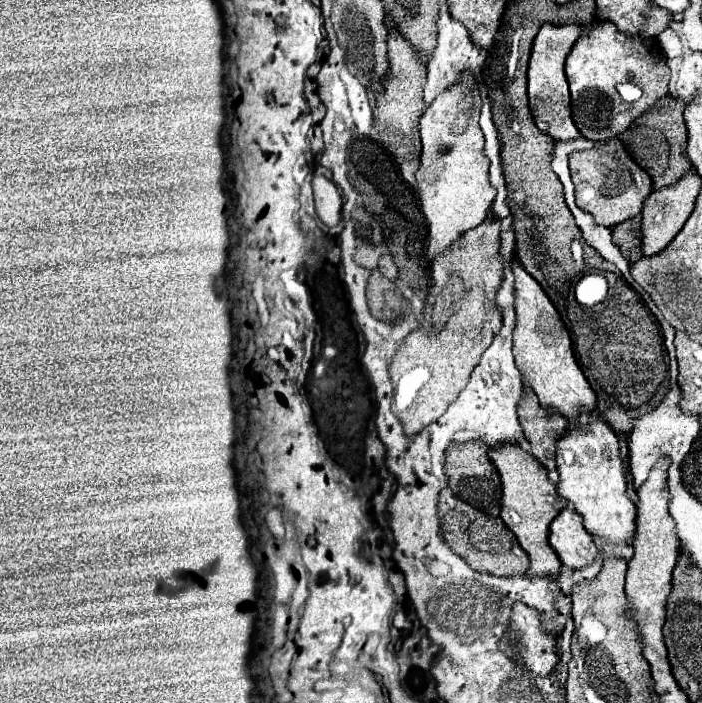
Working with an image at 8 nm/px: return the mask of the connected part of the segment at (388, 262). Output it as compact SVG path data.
M385 253L385 255L381 257L381 261L379 261L379 271L381 271L387 279L391 279L391 281L397 279L399 271L397 271L397 267L395 267L395 263L393 263L393 257L391 257L389 253Z

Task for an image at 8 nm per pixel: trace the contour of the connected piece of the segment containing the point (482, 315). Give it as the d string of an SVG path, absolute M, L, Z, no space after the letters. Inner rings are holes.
M489 215L479 227L465 231L455 245L447 247L437 259L433 261L433 285L425 305L425 321L417 331L413 331L397 355L393 357L391 365L391 383L395 389L393 395L393 413L403 421L403 429L407 435L419 433L423 427L439 419L451 401L467 385L471 371L477 367L483 351L491 345L495 331L503 325L501 311L495 303L495 291L499 291L499 283L503 281L503 257L499 255L499 219Z

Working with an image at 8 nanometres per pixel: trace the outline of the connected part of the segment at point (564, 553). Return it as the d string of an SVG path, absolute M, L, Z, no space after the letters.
M563 509L549 527L551 547L555 547L559 559L569 569L583 569L595 563L599 557L599 549L593 537L585 531L581 523L581 515L573 509Z

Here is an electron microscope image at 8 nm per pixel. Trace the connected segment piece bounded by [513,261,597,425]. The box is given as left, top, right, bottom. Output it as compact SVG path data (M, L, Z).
M513 263L515 271L515 311L517 311L517 325L515 325L515 341L513 353L519 371L523 373L525 381L531 383L531 389L547 407L547 411L559 411L565 419L579 425L579 417L583 411L595 411L597 395L593 393L589 381L585 379L583 371L577 365L569 331L561 321L557 309L553 307L551 299L545 295L541 285L521 267L521 263Z

